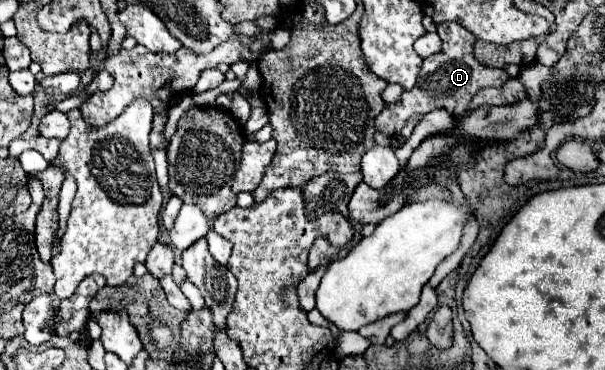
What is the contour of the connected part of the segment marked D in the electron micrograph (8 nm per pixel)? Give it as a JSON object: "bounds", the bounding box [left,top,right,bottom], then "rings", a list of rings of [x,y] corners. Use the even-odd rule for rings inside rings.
{"bounds":[375,23,509,135],"rings":[[[441,23],[439,25],[439,37],[443,41],[443,47],[437,55],[431,55],[427,59],[423,59],[417,83],[411,91],[403,91],[399,105],[385,105],[385,109],[375,117],[375,131],[383,133],[383,135],[397,135],[403,125],[407,123],[407,119],[411,115],[425,115],[433,109],[447,109],[451,115],[459,117],[465,113],[469,101],[473,99],[473,95],[481,89],[481,87],[500,88],[505,83],[505,79],[509,79],[502,69],[491,69],[481,65],[475,55],[473,55],[473,45],[475,45],[475,37],[461,25],[455,23]]]}

